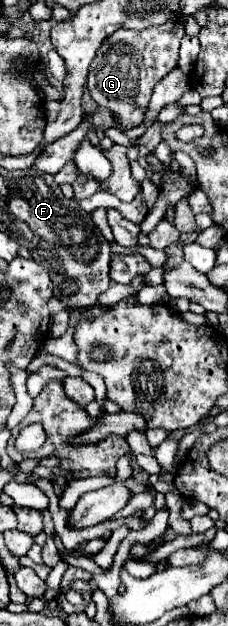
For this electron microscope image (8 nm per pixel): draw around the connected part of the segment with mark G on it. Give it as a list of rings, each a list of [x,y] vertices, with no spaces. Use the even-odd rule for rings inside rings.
[[[168,21],[160,27],[142,31],[118,29],[104,39],[96,59],[90,65],[88,91],[98,107],[112,111],[112,115],[120,119],[120,129],[134,129],[144,123],[154,85],[178,65],[178,47],[182,37],[184,25]]]

